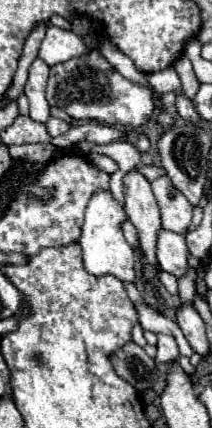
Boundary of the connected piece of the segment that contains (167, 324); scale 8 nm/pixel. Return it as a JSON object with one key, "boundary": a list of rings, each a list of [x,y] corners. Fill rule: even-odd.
{"boundary":[[[140,303],[140,305],[134,305],[134,309],[138,311],[138,323],[142,325],[142,329],[148,329],[148,331],[154,333],[166,333],[172,335],[180,347],[180,355],[184,357],[190,357],[192,355],[192,347],[190,343],[184,339],[182,331],[178,329],[177,323],[174,323],[172,319],[164,317],[162,313],[158,313],[156,309],[148,307],[146,303]]]}

